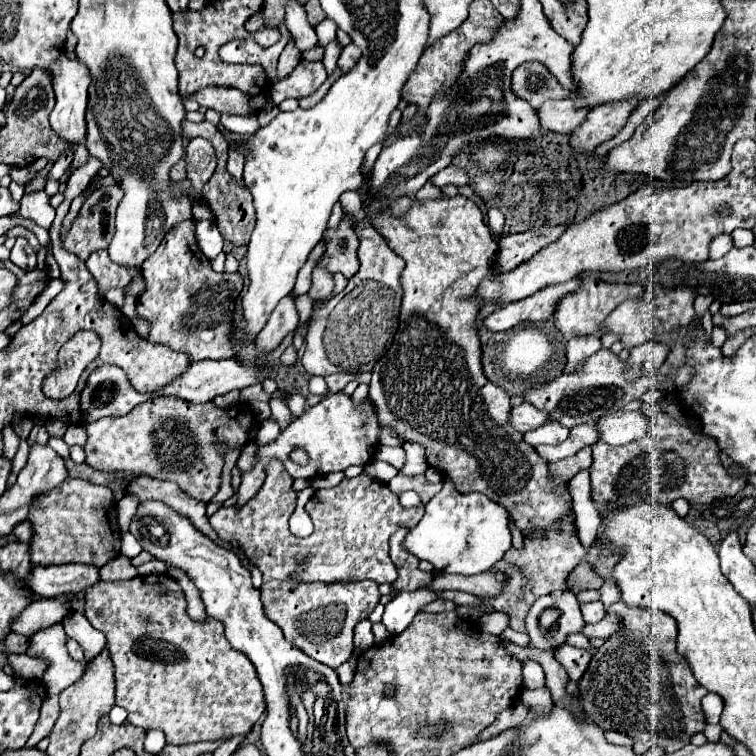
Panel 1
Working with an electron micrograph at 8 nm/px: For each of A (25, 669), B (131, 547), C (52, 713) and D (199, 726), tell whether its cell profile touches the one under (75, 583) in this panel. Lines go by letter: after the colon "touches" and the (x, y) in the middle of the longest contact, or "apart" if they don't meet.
A: apart
B: apart
C: apart
D: touches (93, 585)

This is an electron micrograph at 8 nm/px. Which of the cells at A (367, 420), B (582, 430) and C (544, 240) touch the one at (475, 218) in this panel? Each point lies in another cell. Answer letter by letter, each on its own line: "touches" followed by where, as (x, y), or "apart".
A: touches (376, 409)
B: touches (541, 455)
C: touches (496, 255)

